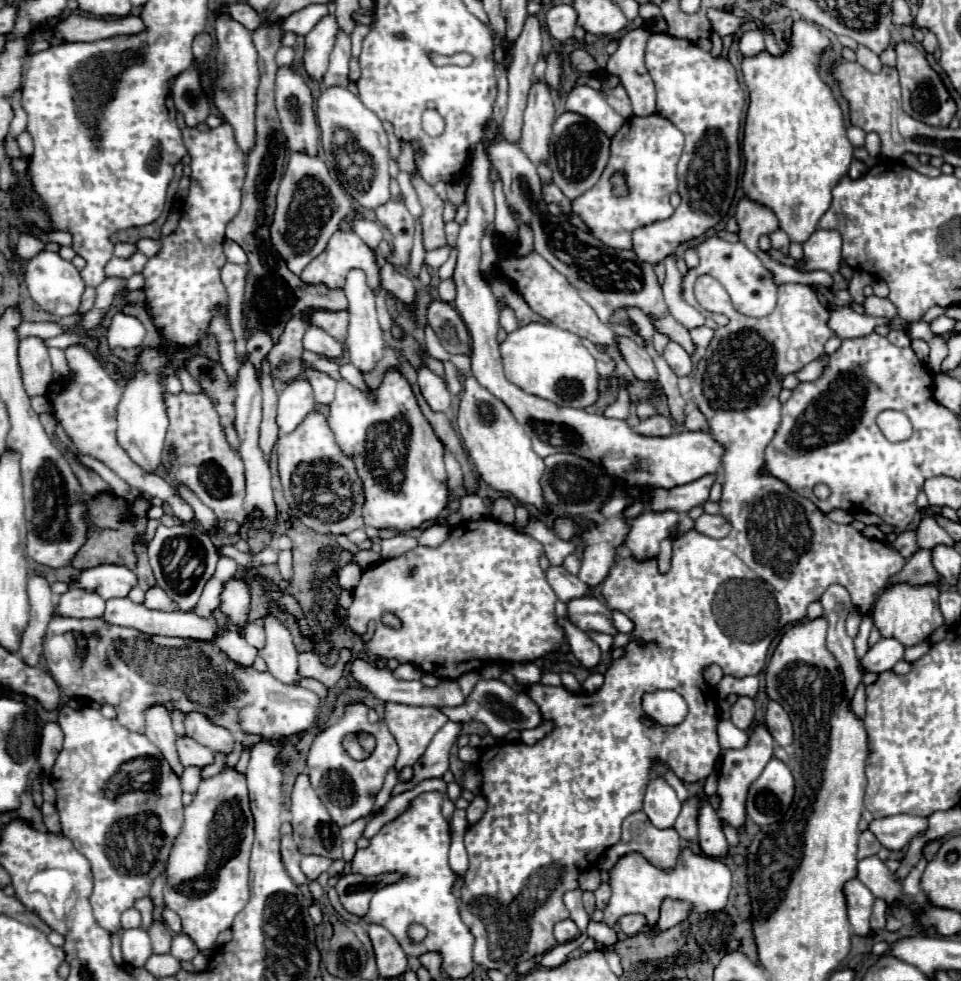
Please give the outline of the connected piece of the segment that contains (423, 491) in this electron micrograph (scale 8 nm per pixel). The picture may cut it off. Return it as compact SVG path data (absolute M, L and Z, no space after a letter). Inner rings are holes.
M388 371L372 397L354 389L344 379L338 381L328 423L338 447L354 459L364 483L366 525L404 533L442 513L448 503L444 445L422 415L400 371Z

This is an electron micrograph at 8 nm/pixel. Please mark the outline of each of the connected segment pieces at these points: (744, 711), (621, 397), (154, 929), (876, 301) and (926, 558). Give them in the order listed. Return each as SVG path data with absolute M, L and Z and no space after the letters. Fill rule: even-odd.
M738 697L738 701L732 707L732 723L742 729L748 731L754 725L754 715L756 715L756 707L754 701L750 697Z
M626 385L618 387L618 399L604 411L606 417L614 417L614 419L626 419L630 411L630 393Z
M154 921L150 931L148 931L150 939L152 939L152 949L156 955L166 955L170 953L170 943L172 943L172 933L166 929L166 925L162 925L160 921Z
M876 295L866 297L864 309L866 309L866 313L872 315L872 317L890 317L890 319L892 319L894 315L898 315L898 311L896 311L896 307L892 305L890 299L880 299L880 297L876 297Z
M918 549L908 563L888 579L886 589L894 587L894 585L912 585L912 587L920 587L920 585L934 585L936 583L936 569L932 569L932 559L930 559L930 551L926 549Z

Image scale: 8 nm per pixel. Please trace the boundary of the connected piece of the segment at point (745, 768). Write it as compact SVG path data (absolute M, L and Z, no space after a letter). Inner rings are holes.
M756 725L750 731L750 743L744 749L724 751L722 767L720 767L720 773L718 773L718 791L716 791L716 795L720 799L720 805L718 805L716 813L718 813L722 823L734 827L736 831L742 831L742 827L746 823L746 795L748 795L748 787L752 785L752 781L756 781L756 777L764 771L764 765L772 759L772 747L774 747L772 735L766 731L766 727Z

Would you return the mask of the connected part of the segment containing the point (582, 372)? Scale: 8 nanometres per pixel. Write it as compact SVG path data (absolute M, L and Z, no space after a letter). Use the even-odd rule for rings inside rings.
M530 323L512 331L500 345L500 353L508 381L524 393L574 409L586 409L598 399L596 361L576 333L568 333L556 325Z

